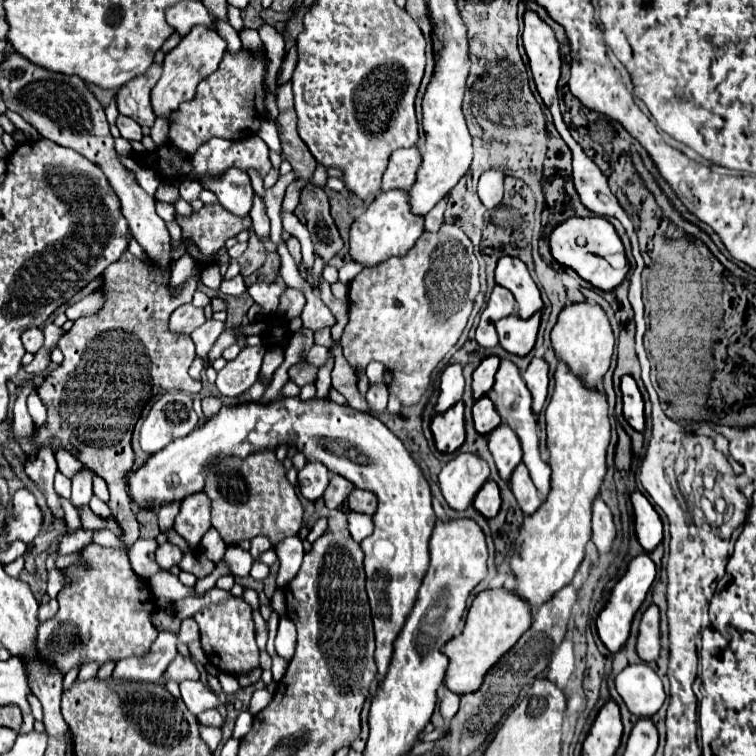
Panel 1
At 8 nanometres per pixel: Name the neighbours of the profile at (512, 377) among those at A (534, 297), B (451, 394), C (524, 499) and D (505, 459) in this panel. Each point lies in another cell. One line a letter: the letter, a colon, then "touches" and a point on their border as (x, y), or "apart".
A: apart
B: apart
C: touches (532, 479)
D: touches (516, 436)

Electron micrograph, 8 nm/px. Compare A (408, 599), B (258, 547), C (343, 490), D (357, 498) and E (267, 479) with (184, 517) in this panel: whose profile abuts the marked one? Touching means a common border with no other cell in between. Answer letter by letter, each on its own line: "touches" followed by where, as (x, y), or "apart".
A: touches (191, 494)
B: apart
C: apart
D: apart
E: touches (210, 506)

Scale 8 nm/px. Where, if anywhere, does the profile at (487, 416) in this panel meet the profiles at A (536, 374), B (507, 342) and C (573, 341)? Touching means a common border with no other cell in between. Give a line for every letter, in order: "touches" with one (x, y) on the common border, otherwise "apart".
A: apart
B: apart
C: apart

